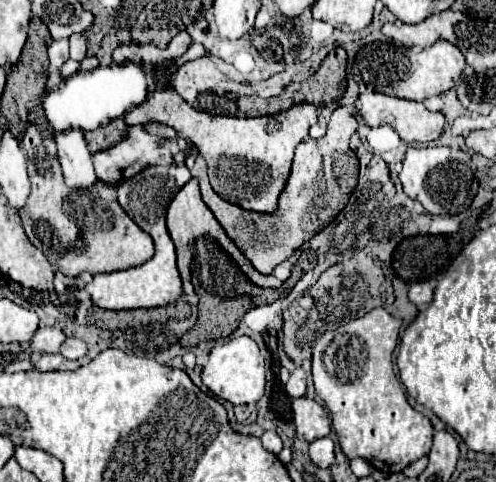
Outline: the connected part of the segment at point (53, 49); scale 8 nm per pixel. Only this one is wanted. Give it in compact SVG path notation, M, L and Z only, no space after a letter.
M55 40L49 46L49 62L51 62L51 68L57 70L67 60L69 60L69 40Z

